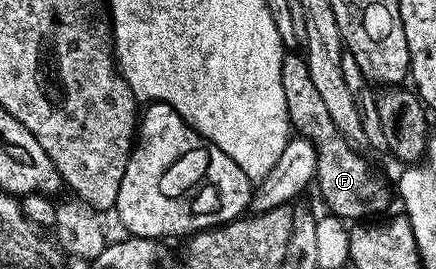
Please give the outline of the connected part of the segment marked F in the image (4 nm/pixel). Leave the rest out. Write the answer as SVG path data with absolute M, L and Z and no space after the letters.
M298 53L285 54L282 64L282 87L287 113L293 130L309 140L317 155L315 182L331 214L345 221L360 221L368 213L384 210L388 195L383 183L372 173L355 146L345 138L326 111L322 97L310 78L307 60Z

